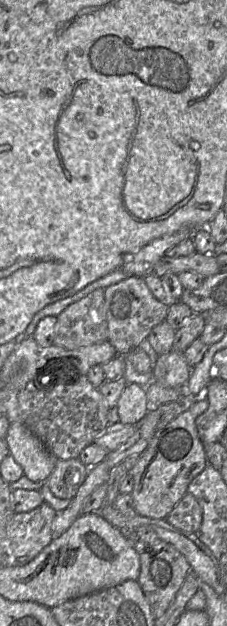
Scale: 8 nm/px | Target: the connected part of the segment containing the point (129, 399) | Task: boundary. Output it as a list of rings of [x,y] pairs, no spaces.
[[[128,383],[117,402],[119,422],[135,424],[140,421],[150,409],[145,388],[135,383]]]

